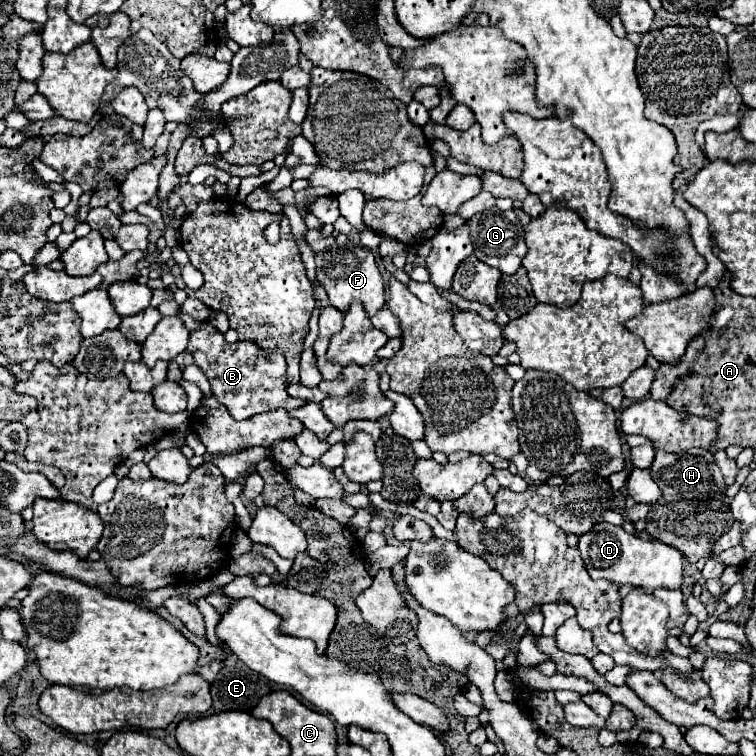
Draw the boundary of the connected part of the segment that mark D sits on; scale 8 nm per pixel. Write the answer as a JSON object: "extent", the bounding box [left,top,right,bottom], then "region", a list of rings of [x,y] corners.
{"extent":[579,521,685,593],"region":[[[601,521],[591,533],[579,537],[579,551],[595,581],[605,579],[615,585],[643,587],[647,593],[653,593],[655,589],[681,589],[685,557],[661,541],[641,541],[639,537],[629,535],[623,527]]]}

